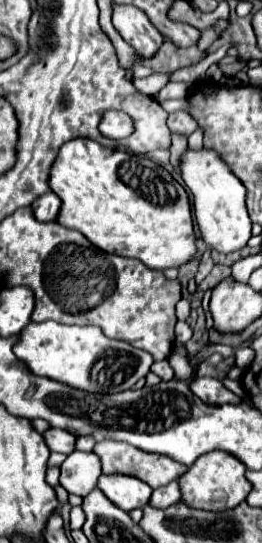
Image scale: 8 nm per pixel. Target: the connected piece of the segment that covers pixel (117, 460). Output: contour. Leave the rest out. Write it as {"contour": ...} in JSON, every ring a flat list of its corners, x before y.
{"contour":[[105,440,95,444,93,452,101,458,103,474,129,474,141,478,153,490,177,480,187,472,187,466,159,454,145,454,125,442]]}

